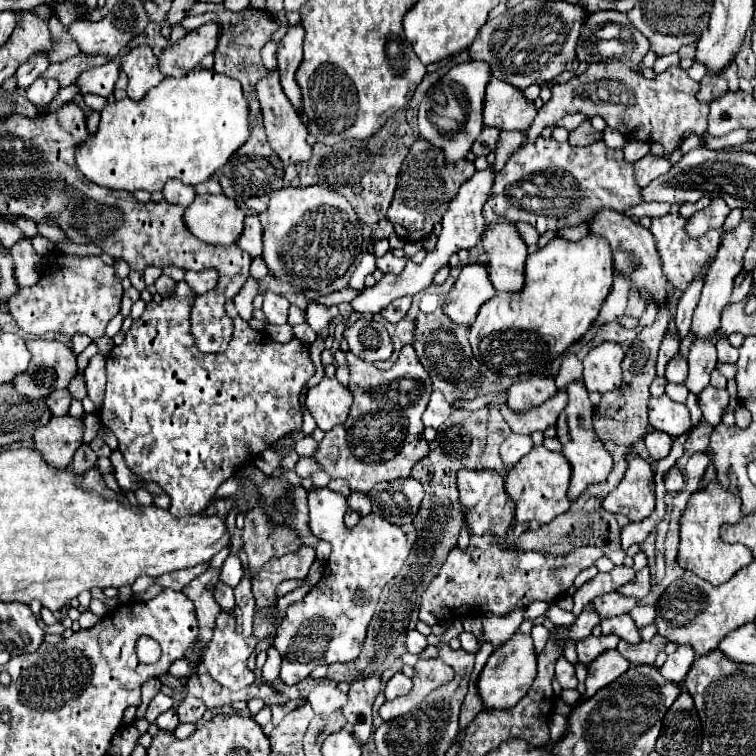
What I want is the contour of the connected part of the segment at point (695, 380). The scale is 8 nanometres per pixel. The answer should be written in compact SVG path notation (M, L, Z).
M715 332L711 338L695 338L691 344L687 362L689 362L689 376L685 386L699 394L703 388L709 386L709 374L717 366L717 350L715 344L725 336L725 332Z

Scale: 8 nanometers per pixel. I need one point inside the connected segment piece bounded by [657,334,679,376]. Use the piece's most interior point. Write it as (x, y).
(668, 349)

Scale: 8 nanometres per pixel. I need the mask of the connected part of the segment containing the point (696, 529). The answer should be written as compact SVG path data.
M729 472L729 486L717 484L717 478L711 480L705 488L695 490L681 516L681 542L677 562L681 568L691 570L699 578L711 584L727 582L739 568L747 566L753 556L743 544L727 544L719 536L719 528L725 522L737 522L741 518L741 498L737 496L737 486L733 472Z

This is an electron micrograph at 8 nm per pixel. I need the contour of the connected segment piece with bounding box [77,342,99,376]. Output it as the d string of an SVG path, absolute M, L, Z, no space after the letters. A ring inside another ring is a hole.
M91 342L91 344L89 344L89 346L87 346L79 356L77 356L77 366L79 366L79 372L77 372L77 374L79 374L79 376L85 372L85 368L87 368L89 360L91 360L97 352L99 352L99 348L95 346L95 342Z

